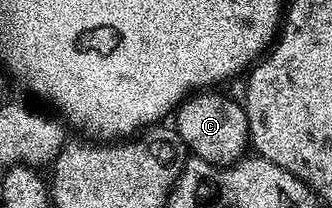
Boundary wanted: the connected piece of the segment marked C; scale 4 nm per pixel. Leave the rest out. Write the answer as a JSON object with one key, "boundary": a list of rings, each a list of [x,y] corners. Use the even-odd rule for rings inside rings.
{"boundary":[[[215,89],[192,94],[179,104],[173,115],[173,126],[194,158],[216,165],[230,165],[244,158],[249,151],[247,112],[244,104]]]}

